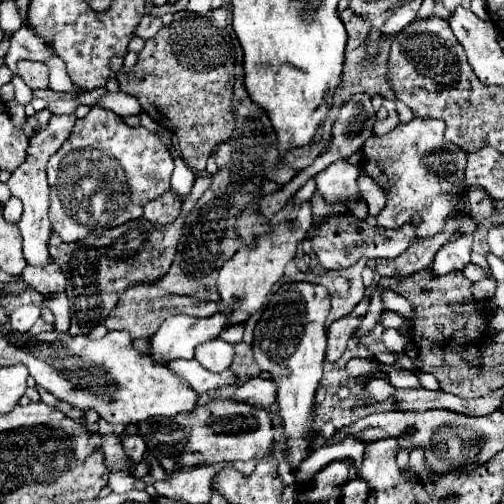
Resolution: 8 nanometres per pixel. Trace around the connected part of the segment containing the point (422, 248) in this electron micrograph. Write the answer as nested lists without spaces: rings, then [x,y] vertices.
[[[451,218],[447,220],[445,230],[441,234],[435,234],[423,240],[419,238],[413,240],[407,252],[403,252],[397,260],[377,260],[377,274],[379,276],[411,276],[413,272],[427,268],[433,262],[437,250],[451,240],[457,224],[461,224],[463,220],[465,218]]]

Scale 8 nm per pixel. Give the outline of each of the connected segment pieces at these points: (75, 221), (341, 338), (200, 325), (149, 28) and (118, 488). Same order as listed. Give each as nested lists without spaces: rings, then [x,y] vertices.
[[[93,106],[91,112],[75,122],[75,128],[59,148],[59,152],[47,164],[47,176],[51,186],[51,208],[49,220],[53,230],[63,238],[63,242],[75,242],[85,236],[101,234],[109,228],[121,226],[129,220],[137,220],[143,216],[143,206],[149,200],[159,198],[169,190],[169,178],[173,172],[173,158],[159,144],[157,136],[149,130],[135,130],[121,122],[117,114],[111,110]]]
[[[365,296],[365,300],[361,300],[361,304],[349,314],[343,316],[341,320],[337,320],[337,324],[331,324],[327,328],[327,360],[335,362],[347,348],[347,340],[351,338],[351,334],[359,328],[363,316],[367,314],[367,306],[369,306],[369,296]]]
[[[215,314],[211,318],[193,316],[169,316],[159,332],[151,338],[151,356],[161,364],[175,358],[193,358],[197,344],[215,340],[225,330],[225,316]]]
[[[143,16],[141,22],[139,22],[137,28],[135,28],[135,36],[143,38],[143,40],[149,40],[149,38],[153,38],[161,28],[163,28],[161,18],[155,18],[155,16]]]
[[[113,470],[109,476],[109,488],[117,494],[125,494],[133,490],[133,484],[135,484],[135,478],[127,470]]]

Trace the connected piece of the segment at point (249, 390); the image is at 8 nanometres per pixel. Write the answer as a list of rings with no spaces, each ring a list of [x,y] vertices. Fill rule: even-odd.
[[[251,378],[235,390],[233,398],[259,408],[269,408],[277,400],[277,384],[267,378]]]

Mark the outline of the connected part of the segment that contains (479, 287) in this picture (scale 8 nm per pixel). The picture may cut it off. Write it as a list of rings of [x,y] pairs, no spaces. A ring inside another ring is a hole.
[[[493,278],[477,280],[471,286],[471,296],[473,296],[473,300],[491,300],[495,296],[495,288],[497,288],[497,282]]]

